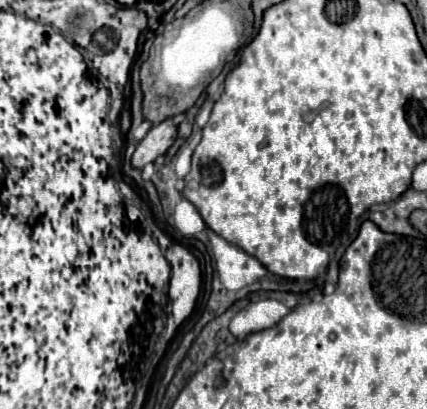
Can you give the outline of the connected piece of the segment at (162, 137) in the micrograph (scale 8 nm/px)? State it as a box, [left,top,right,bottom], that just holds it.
[131,119,177,169]

